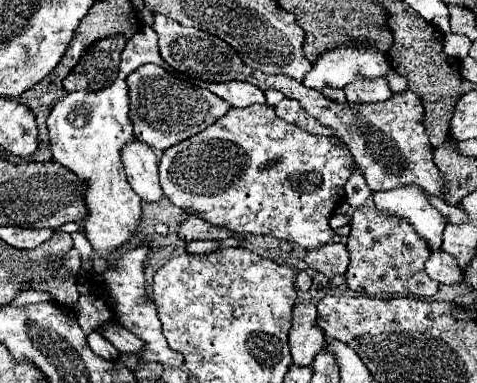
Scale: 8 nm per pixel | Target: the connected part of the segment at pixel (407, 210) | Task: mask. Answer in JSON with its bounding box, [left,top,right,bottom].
[375,186,447,250]

